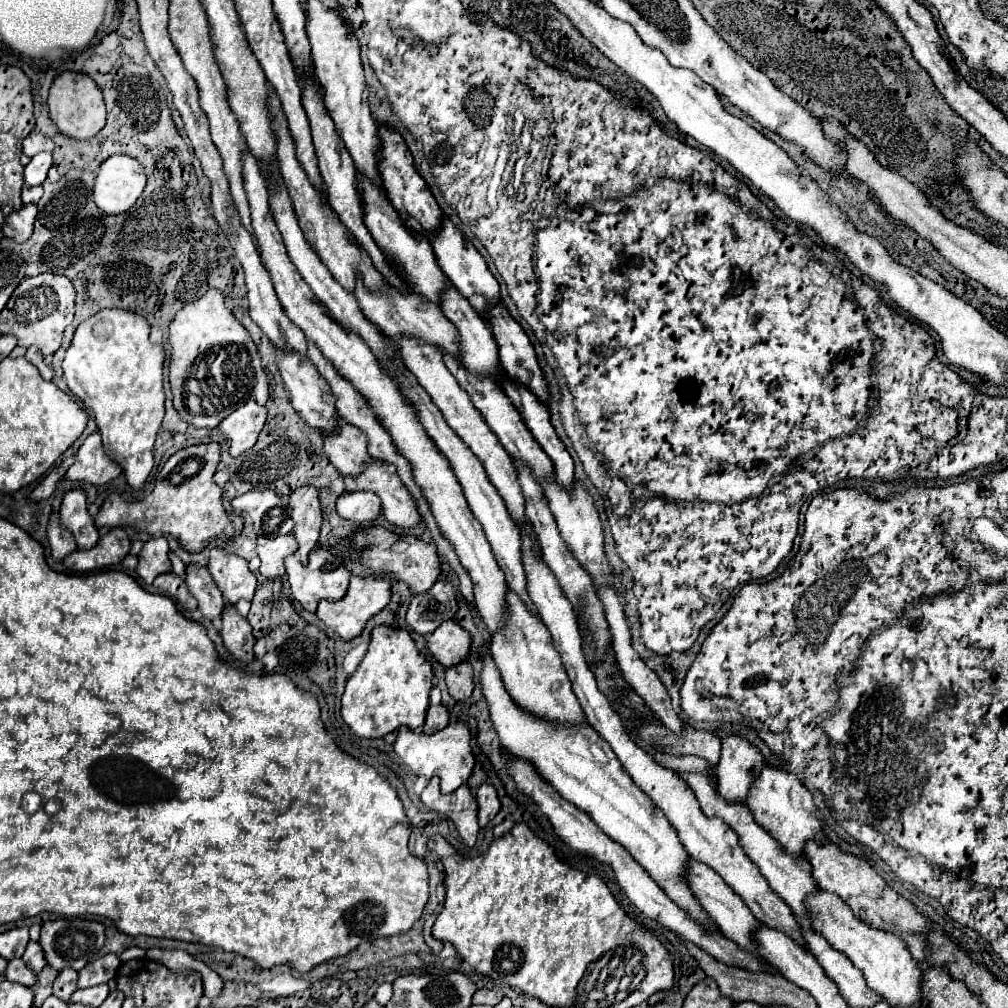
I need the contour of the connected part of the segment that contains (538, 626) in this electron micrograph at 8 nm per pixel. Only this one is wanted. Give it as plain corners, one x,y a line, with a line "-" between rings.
506,593
504,599
504,625
492,635
490,643
492,657
500,667
504,685
512,699
524,707
526,711
534,711
546,719
566,721
574,725
586,723
584,711
572,693
572,685
568,683
568,675
560,661
558,651
552,647
552,637
544,623
526,611
524,603
516,593

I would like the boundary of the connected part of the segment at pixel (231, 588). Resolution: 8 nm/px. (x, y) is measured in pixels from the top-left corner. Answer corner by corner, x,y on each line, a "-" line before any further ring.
218,549
210,551
208,571
222,591
226,603
234,605
240,599
250,601
256,591
256,575
248,569
248,561
238,555
226,555

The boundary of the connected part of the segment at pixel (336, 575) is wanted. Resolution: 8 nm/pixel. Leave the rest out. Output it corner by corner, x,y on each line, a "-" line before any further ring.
316,547
310,557
308,557
308,565
302,565
300,559
296,557
288,557
286,559
286,577
290,583
290,591
294,595
294,599
310,613
316,613
316,607
322,599
328,601
340,601
346,591
348,591
348,581
350,581
350,573
344,565
344,559
332,555
328,549
324,547

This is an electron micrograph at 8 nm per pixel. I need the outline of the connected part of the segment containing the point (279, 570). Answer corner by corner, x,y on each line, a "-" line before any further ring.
292,535
276,537
276,539
264,539
258,537
258,557
262,561
260,573
268,579
282,577
284,575
284,559
296,551
296,541

